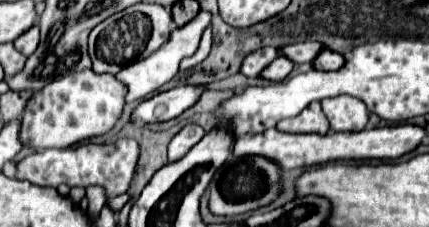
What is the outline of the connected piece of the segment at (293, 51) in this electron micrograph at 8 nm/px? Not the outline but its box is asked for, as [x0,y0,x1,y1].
[283,42,325,64]

